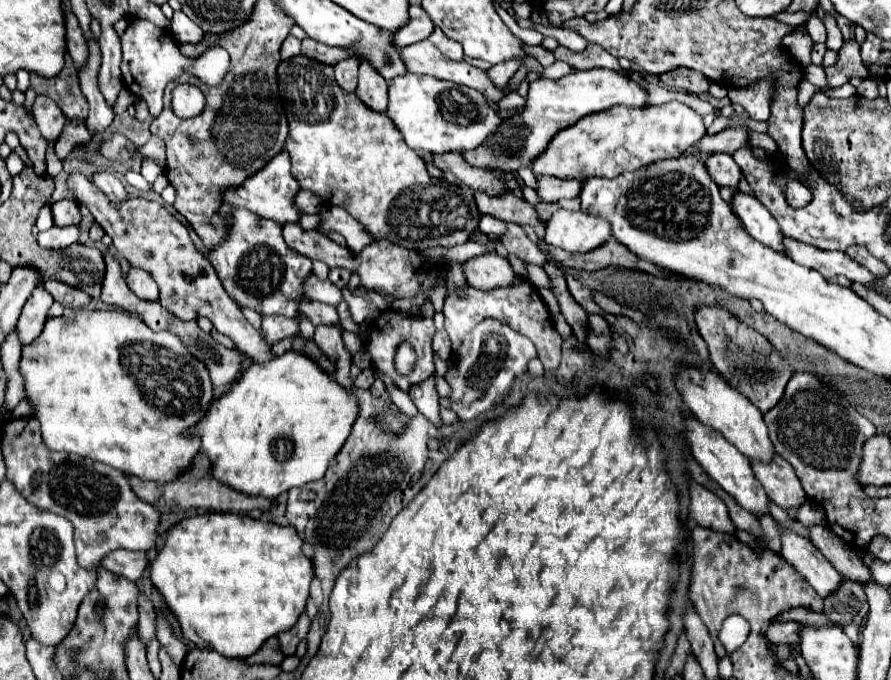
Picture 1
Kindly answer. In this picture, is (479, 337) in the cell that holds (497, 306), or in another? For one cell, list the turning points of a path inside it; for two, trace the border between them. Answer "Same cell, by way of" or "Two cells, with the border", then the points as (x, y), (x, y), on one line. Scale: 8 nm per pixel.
Two cells, with the border (453, 357), (458, 356), (463, 339), (485, 319), (499, 320), (501, 323), (507, 324), (507, 327), (518, 331), (523, 337), (526, 337)

